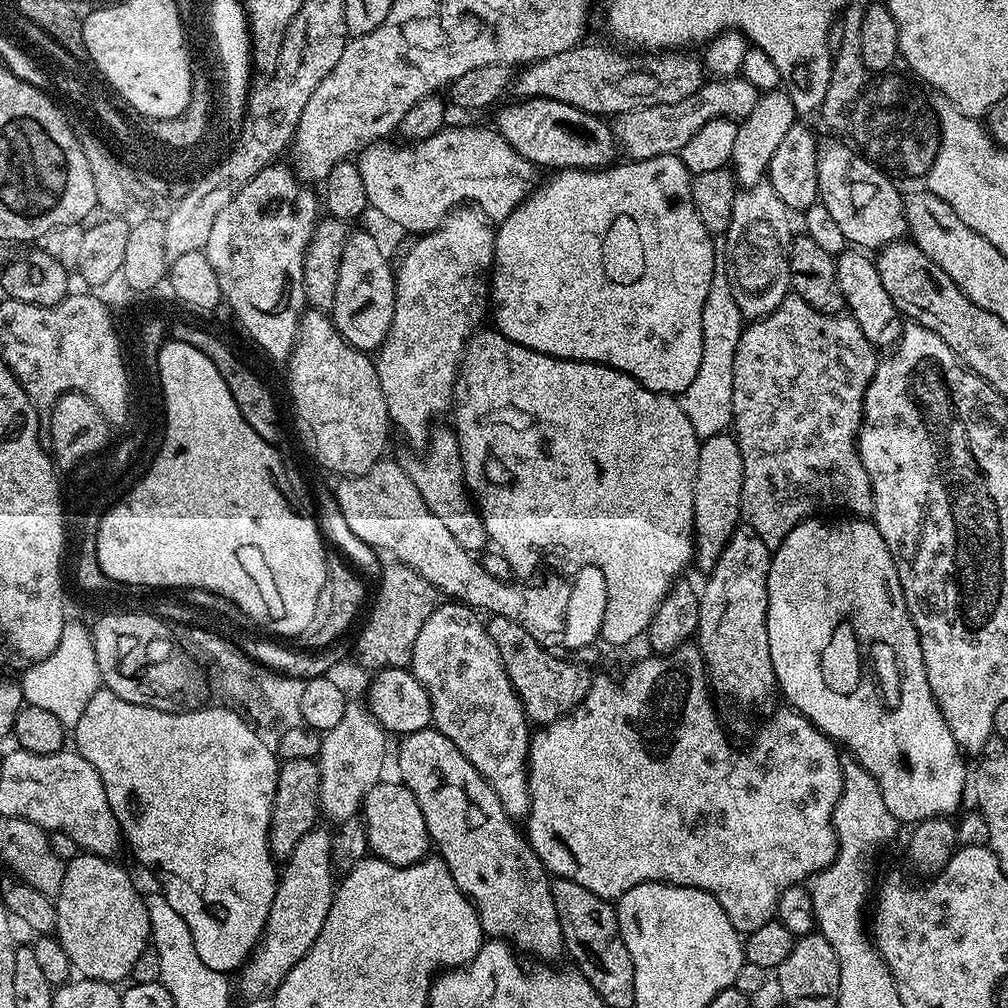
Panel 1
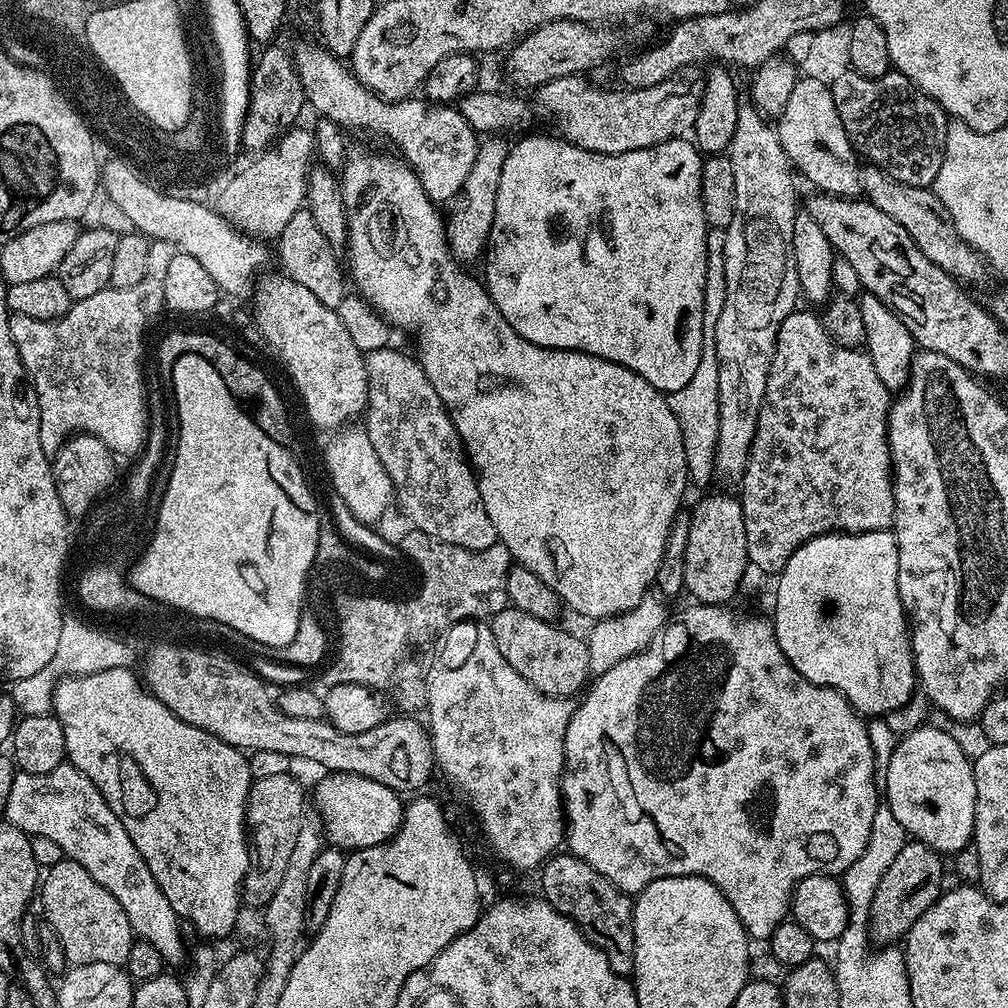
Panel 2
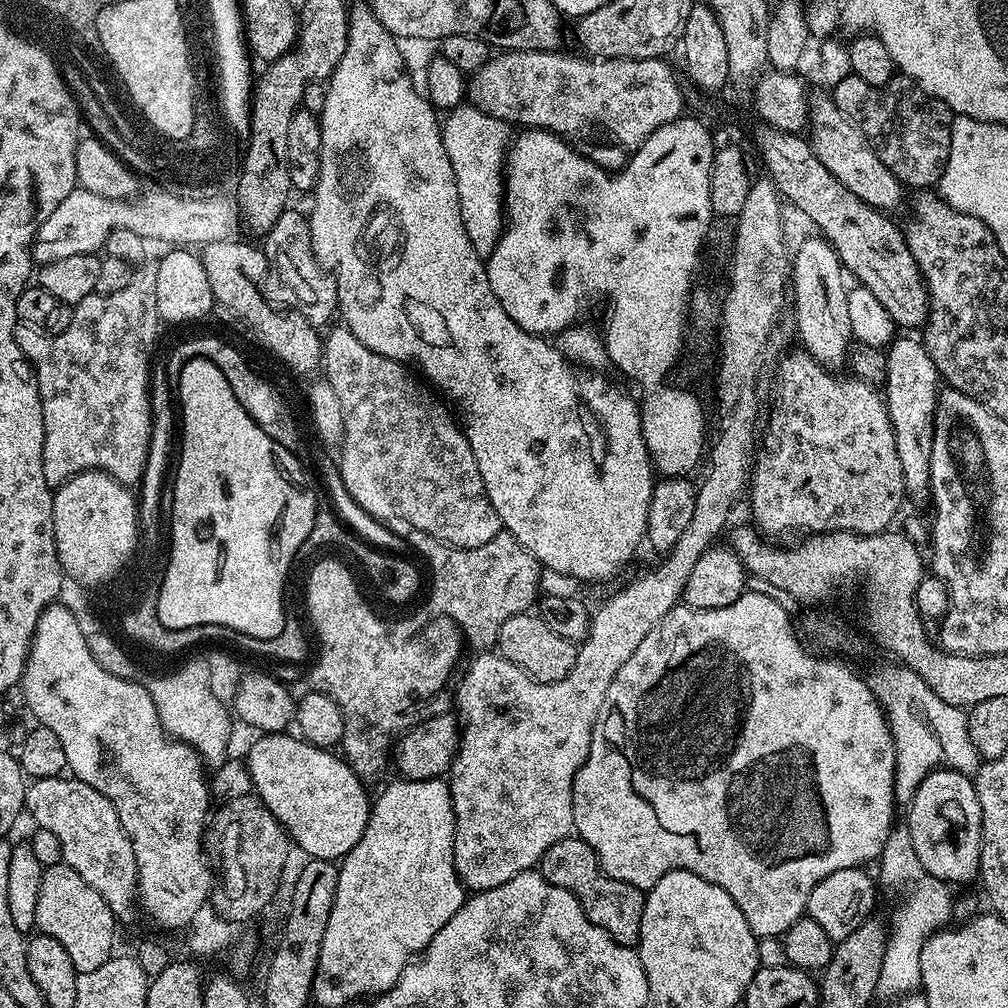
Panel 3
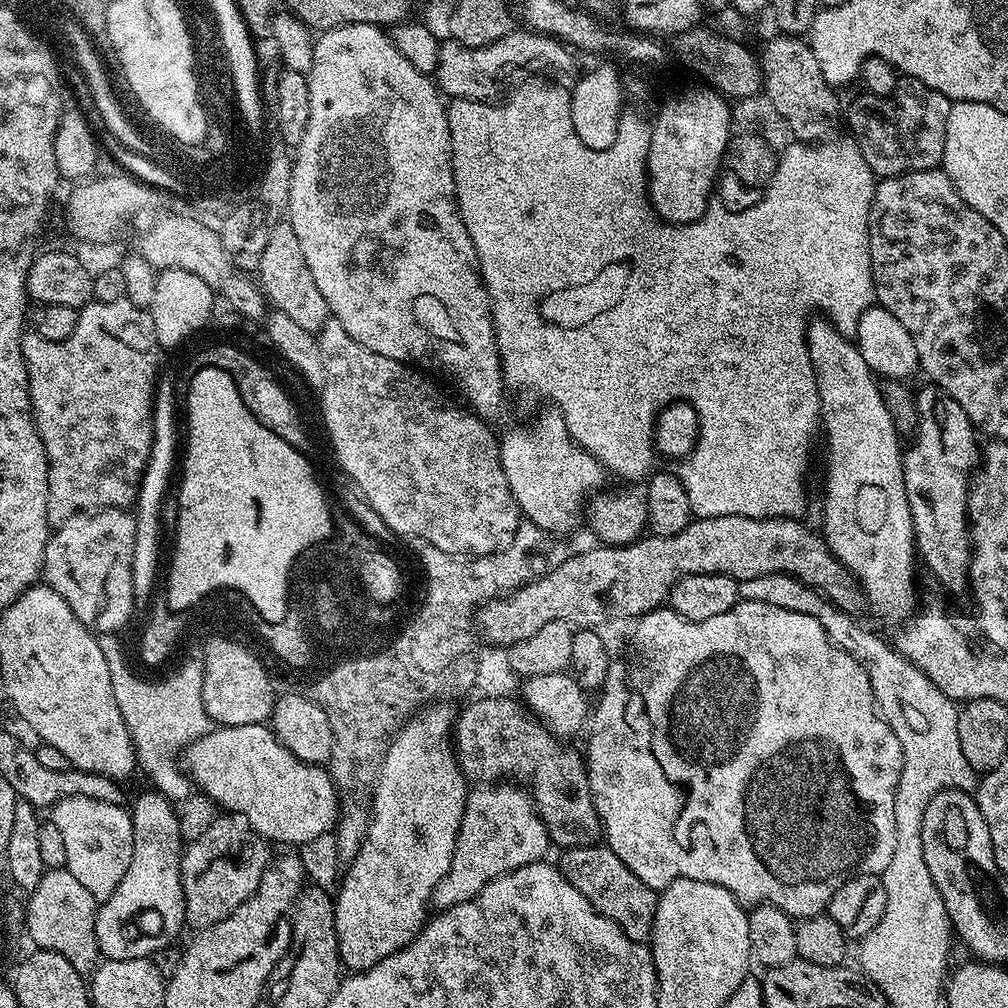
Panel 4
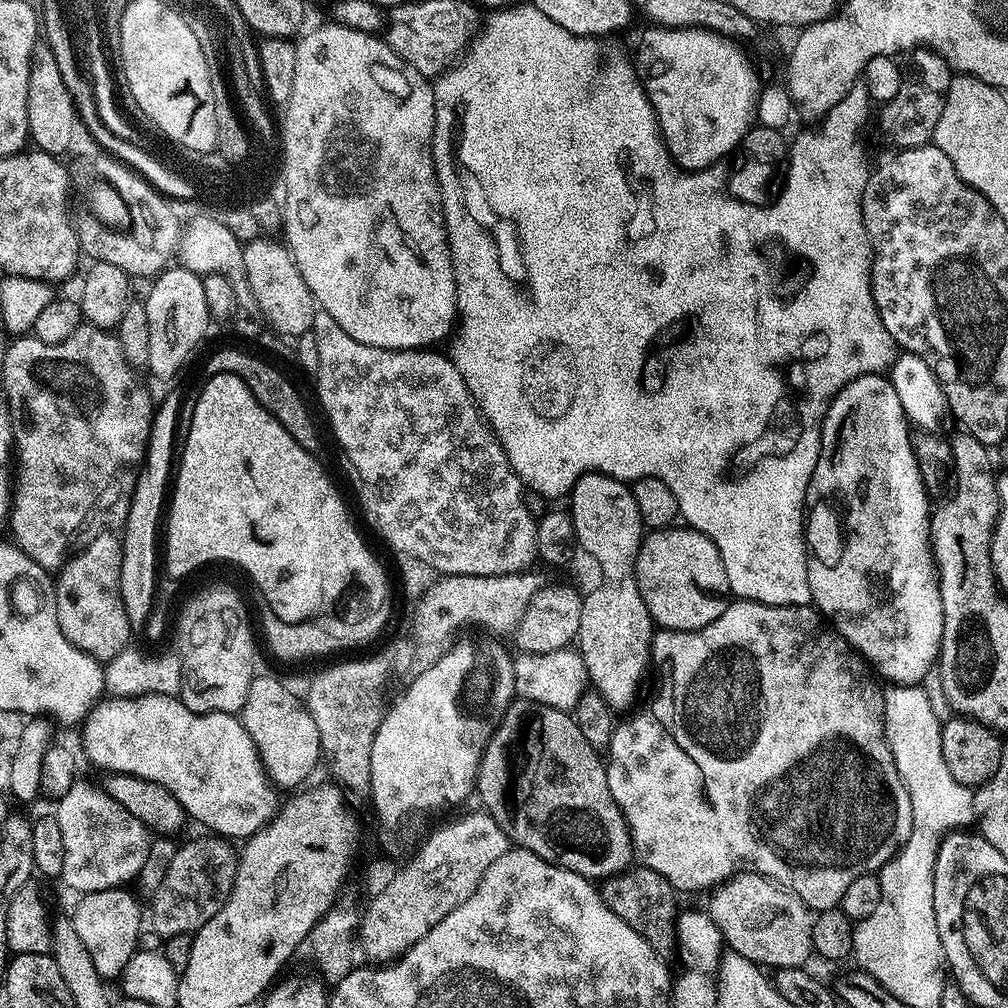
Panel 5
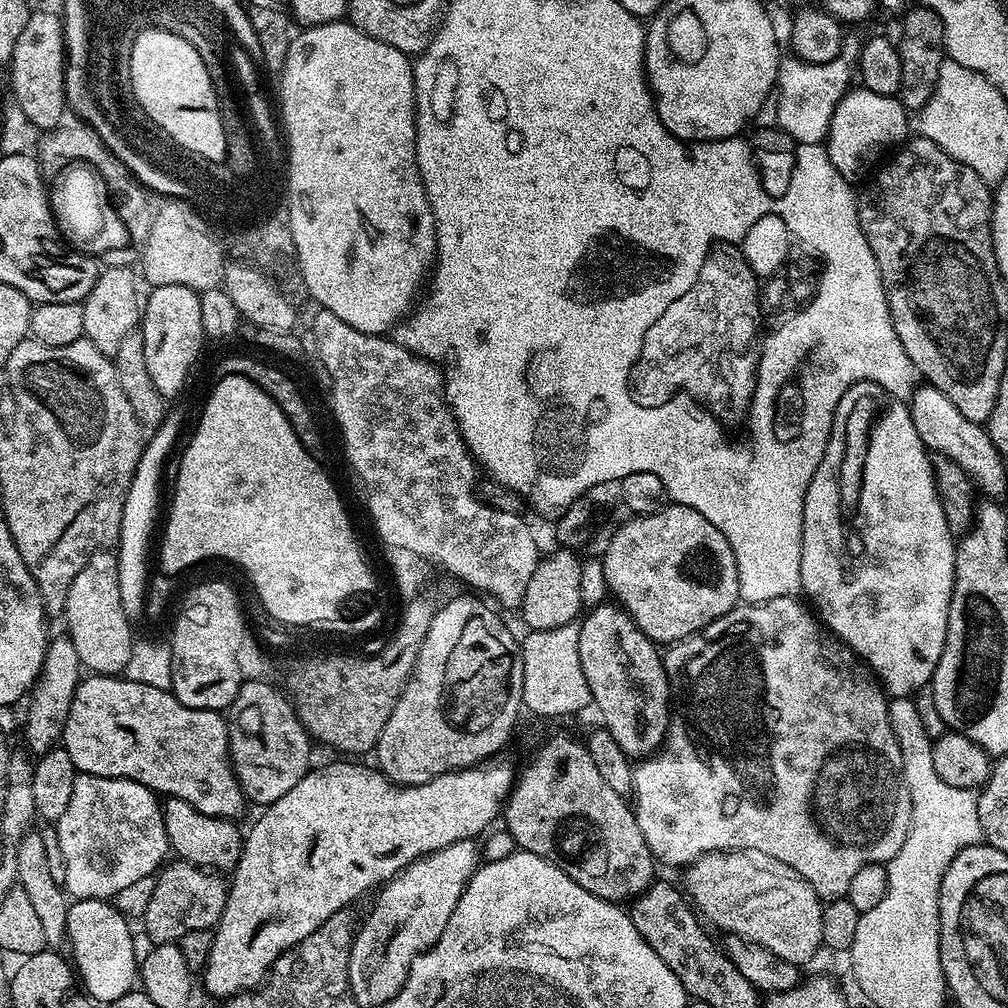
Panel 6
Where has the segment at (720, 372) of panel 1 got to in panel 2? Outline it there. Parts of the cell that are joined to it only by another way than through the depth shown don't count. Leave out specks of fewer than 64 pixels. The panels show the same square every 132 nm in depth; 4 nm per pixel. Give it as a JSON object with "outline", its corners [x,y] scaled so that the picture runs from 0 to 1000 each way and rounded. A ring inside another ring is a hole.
{"outline":[[[717,226],[702,228],[702,259],[700,260],[700,284],[698,285],[698,338],[696,339],[696,355],[692,359],[692,367],[688,367],[688,375],[677,383],[677,387],[662,390],[663,402],[669,415],[673,415],[673,423],[677,427],[677,438],[681,446],[681,462],[683,474],[688,481],[694,484],[708,476],[708,450],[712,438],[712,355],[710,354],[710,320],[712,312],[716,312],[716,300],[720,296],[720,268],[718,267],[718,245],[720,244],[720,229]]]}

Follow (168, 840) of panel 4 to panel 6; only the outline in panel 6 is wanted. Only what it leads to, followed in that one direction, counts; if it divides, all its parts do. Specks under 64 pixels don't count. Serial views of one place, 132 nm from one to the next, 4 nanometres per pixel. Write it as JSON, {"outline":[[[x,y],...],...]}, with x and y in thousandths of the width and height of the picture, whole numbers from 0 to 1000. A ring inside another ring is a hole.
{"outline":[[[75,893],[67,899],[66,939],[71,939],[70,951],[81,980],[92,993],[105,998],[113,990],[132,983],[137,972],[137,955],[131,934],[129,913],[116,903],[111,895],[102,893]]]}

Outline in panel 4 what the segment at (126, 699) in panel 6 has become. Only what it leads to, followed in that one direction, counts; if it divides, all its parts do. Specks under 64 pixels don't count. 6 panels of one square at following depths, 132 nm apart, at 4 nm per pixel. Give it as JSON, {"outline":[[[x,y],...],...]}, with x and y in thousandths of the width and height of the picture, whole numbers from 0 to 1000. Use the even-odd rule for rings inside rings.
{"outline":[[[265,717],[231,722],[211,721],[182,743],[181,758],[195,783],[200,784],[223,807],[239,810],[256,828],[269,836],[304,839],[332,822],[336,798],[329,770],[322,761],[302,757],[288,748]]]}

